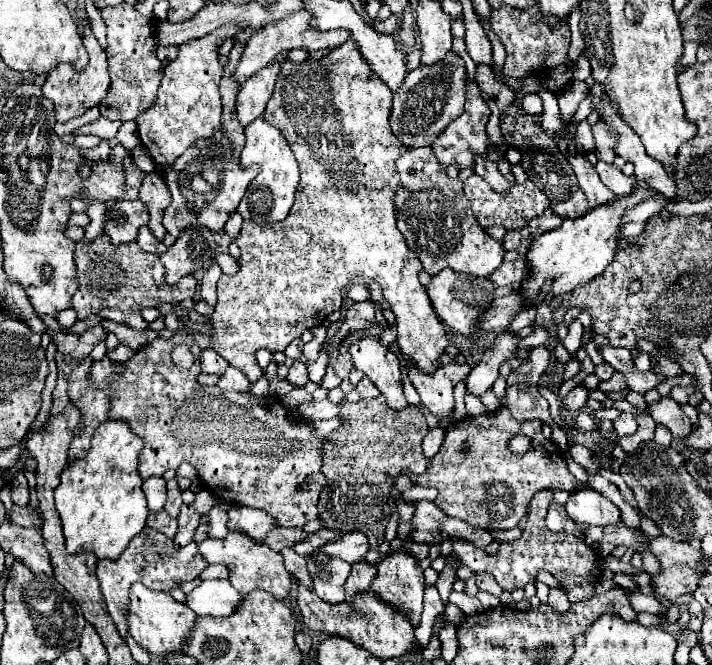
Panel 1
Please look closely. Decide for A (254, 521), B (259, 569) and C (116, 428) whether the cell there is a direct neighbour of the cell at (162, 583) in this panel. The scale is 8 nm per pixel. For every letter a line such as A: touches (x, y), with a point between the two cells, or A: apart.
A: apart
B: touches (201, 554)
C: touches (123, 550)

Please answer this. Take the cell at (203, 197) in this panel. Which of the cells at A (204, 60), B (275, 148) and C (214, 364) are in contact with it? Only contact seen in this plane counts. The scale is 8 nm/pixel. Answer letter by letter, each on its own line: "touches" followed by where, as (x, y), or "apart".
A: touches (193, 145)
B: touches (251, 180)
C: apart

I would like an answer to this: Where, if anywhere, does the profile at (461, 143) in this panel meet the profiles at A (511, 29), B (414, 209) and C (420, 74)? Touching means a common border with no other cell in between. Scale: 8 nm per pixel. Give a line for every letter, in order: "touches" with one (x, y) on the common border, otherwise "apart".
A: apart
B: touches (437, 158)
C: touches (456, 115)

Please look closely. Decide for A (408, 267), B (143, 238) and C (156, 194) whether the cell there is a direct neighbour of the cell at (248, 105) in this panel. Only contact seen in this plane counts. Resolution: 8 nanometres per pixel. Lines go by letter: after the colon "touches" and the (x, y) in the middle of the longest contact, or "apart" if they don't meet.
A: touches (269, 98)
B: apart
C: apart

